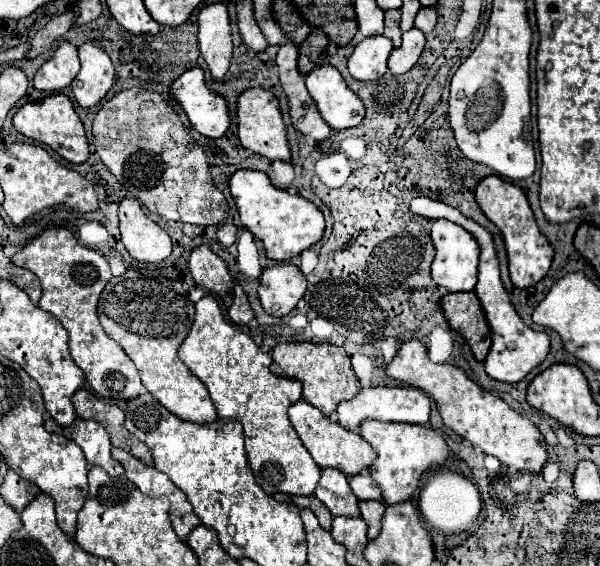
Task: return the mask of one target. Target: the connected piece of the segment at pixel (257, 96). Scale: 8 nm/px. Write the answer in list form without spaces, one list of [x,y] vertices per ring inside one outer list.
[[[262,88],[244,90],[236,102],[236,116],[238,116],[238,140],[246,150],[260,154],[272,162],[274,160],[282,160],[282,162],[290,160],[286,128],[284,128],[284,122],[280,116],[278,100],[274,98],[272,92],[262,90]]]

